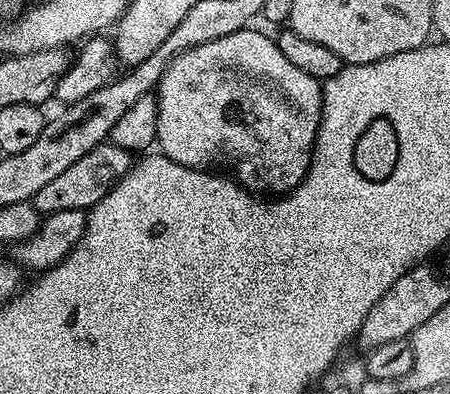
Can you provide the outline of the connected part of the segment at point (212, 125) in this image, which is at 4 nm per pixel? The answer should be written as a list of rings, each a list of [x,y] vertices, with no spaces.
[[[257,27],[240,29],[235,31],[235,35],[223,35],[223,39],[211,39],[211,43],[203,43],[199,47],[191,47],[187,51],[183,51],[163,71],[161,81],[155,90],[157,98],[156,148],[159,150],[160,156],[192,169],[213,167],[209,165],[230,165],[231,168],[237,169],[236,184],[238,186],[250,191],[260,191],[265,195],[284,195],[305,178],[311,167],[315,139],[321,126],[322,88],[322,82],[315,80],[311,75],[306,75],[303,71],[299,71],[299,67],[294,67],[283,56],[283,51],[279,51],[276,40],[272,36],[268,37],[267,34],[260,33]]]

